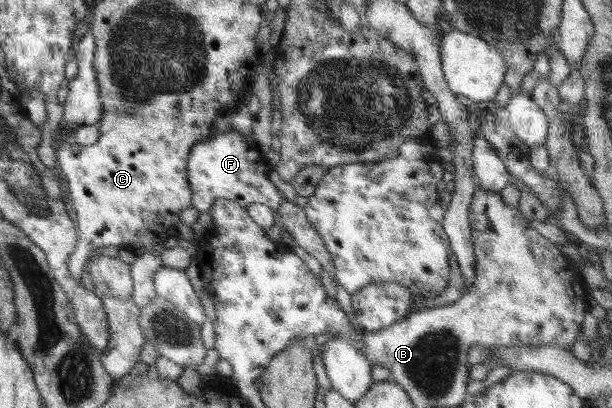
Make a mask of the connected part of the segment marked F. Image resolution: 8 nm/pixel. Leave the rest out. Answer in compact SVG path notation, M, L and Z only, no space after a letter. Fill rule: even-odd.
M235 128L219 134L206 132L205 136L207 138L191 144L187 158L192 205L197 211L209 212L217 199L229 199L245 208L251 204L267 205L273 211L279 208L284 196L269 179L272 168L267 163L265 153L251 139Z

